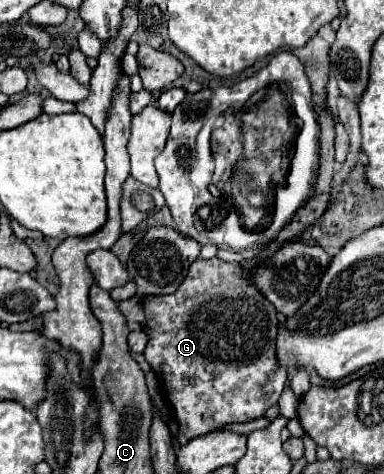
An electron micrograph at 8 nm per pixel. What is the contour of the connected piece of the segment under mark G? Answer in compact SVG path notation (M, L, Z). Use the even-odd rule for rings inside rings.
M323 106L321 118L319 118L319 168L315 178L315 190L309 196L309 200L295 212L291 222L279 232L279 236L269 244L269 248L263 252L261 258L247 260L243 264L229 264L219 258L211 260L195 260L187 272L187 278L183 284L167 296L149 296L143 302L145 308L145 332L149 336L149 344L145 348L145 358L155 370L161 388L167 396L167 402L173 406L177 422L179 422L179 444L185 444L185 440L193 440L193 436L205 436L213 430L219 430L225 424L231 422L249 422L255 418L261 418L267 408L277 404L285 382L287 382L287 370L277 366L275 356L275 338L277 338L277 310L273 304L257 292L257 288L247 280L247 272L251 266L257 266L265 258L269 258L273 252L277 252L287 240L299 238L299 234L305 230L305 226L313 224L323 216L325 206L329 206L331 200L331 180L335 174L335 150L333 150L333 120L329 120L329 112L333 112L329 106Z

